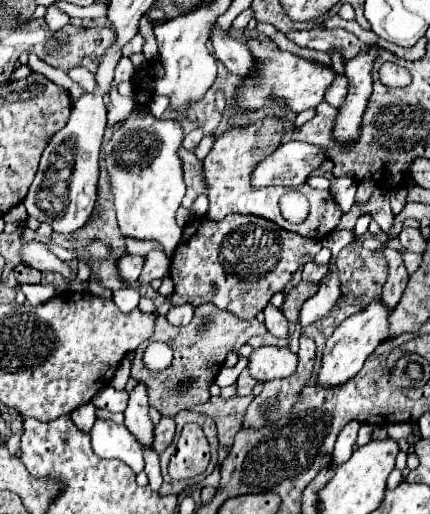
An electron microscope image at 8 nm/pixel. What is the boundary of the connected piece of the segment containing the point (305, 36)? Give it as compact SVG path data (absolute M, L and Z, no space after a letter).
M310 29L310 31L288 31L286 37L294 41L298 47L306 49L318 49L324 53L338 50L343 56L343 62L355 57L366 50L366 45L360 41L354 33L346 29Z

